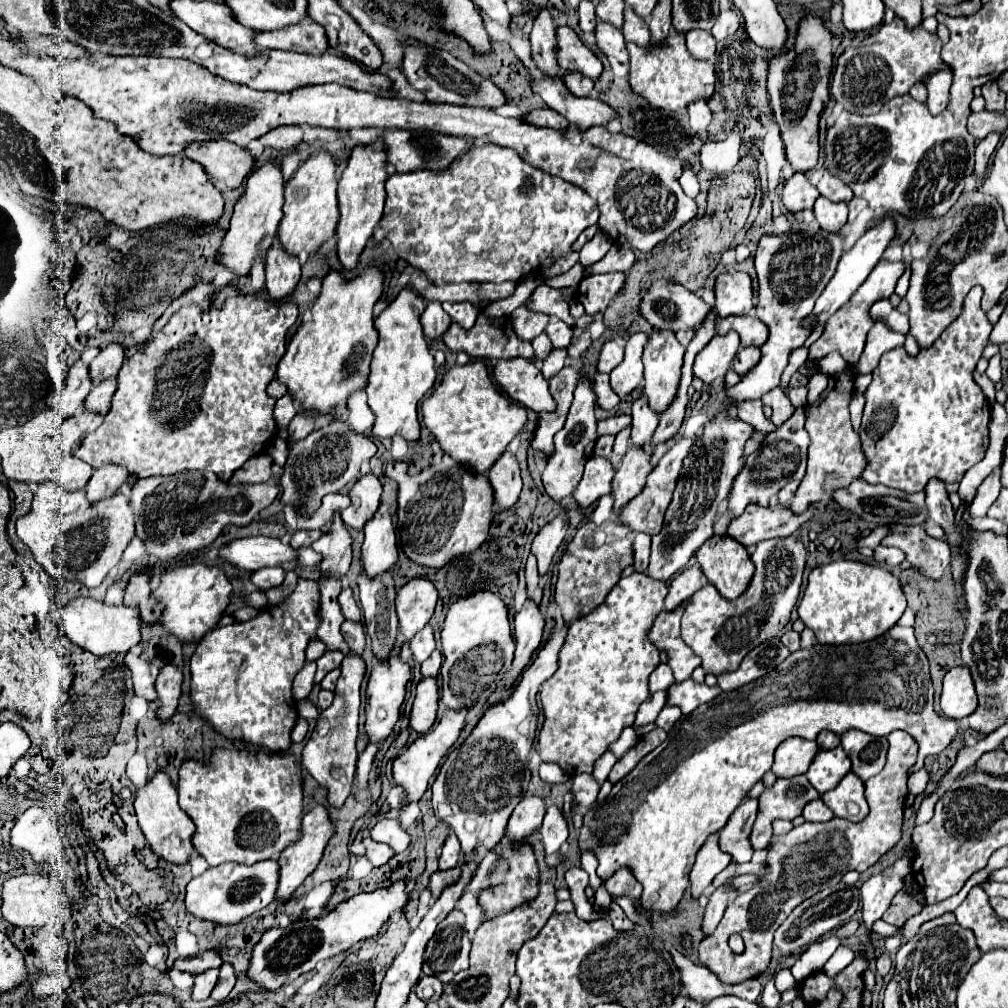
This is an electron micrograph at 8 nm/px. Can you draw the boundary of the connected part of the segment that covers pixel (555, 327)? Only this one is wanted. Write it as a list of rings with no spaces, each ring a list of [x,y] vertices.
[[[556,320],[556,322],[550,322],[548,328],[546,328],[550,340],[552,340],[552,346],[554,348],[566,348],[574,336],[574,328],[564,324],[562,320]]]

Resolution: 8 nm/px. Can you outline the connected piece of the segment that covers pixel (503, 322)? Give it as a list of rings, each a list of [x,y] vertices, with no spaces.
[[[478,314],[476,318],[476,324],[470,328],[470,330],[464,330],[462,326],[458,326],[456,322],[450,324],[450,328],[444,332],[442,336],[444,344],[454,350],[454,352],[460,352],[464,350],[466,354],[474,356],[474,358],[528,358],[532,360],[534,358],[534,350],[532,350],[532,344],[530,342],[524,342],[516,336],[514,328],[512,328],[512,322],[508,316],[502,316],[502,318],[490,318],[486,314]]]

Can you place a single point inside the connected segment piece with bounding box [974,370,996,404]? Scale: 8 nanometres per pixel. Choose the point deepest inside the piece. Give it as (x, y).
(982, 380)

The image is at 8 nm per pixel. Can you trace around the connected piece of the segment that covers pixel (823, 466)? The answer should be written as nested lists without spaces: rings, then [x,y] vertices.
[[[848,366],[846,370],[828,376],[828,388],[820,394],[820,398],[806,408],[806,432],[810,436],[810,448],[808,448],[808,470],[804,480],[800,482],[800,488],[796,490],[794,500],[790,502],[792,512],[804,512],[808,504],[828,504],[832,500],[834,488],[844,488],[852,484],[852,480],[860,478],[860,472],[864,470],[864,454],[860,452],[860,438],[854,432],[850,424],[850,410],[848,404],[854,394],[854,378],[858,376],[858,370],[854,366]]]

